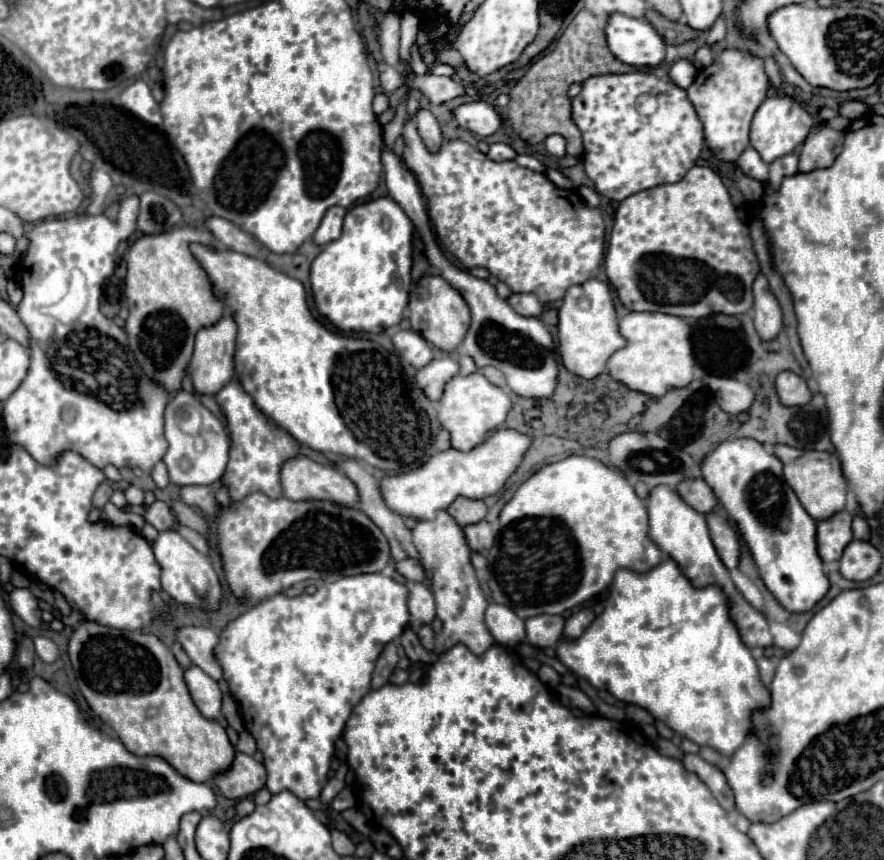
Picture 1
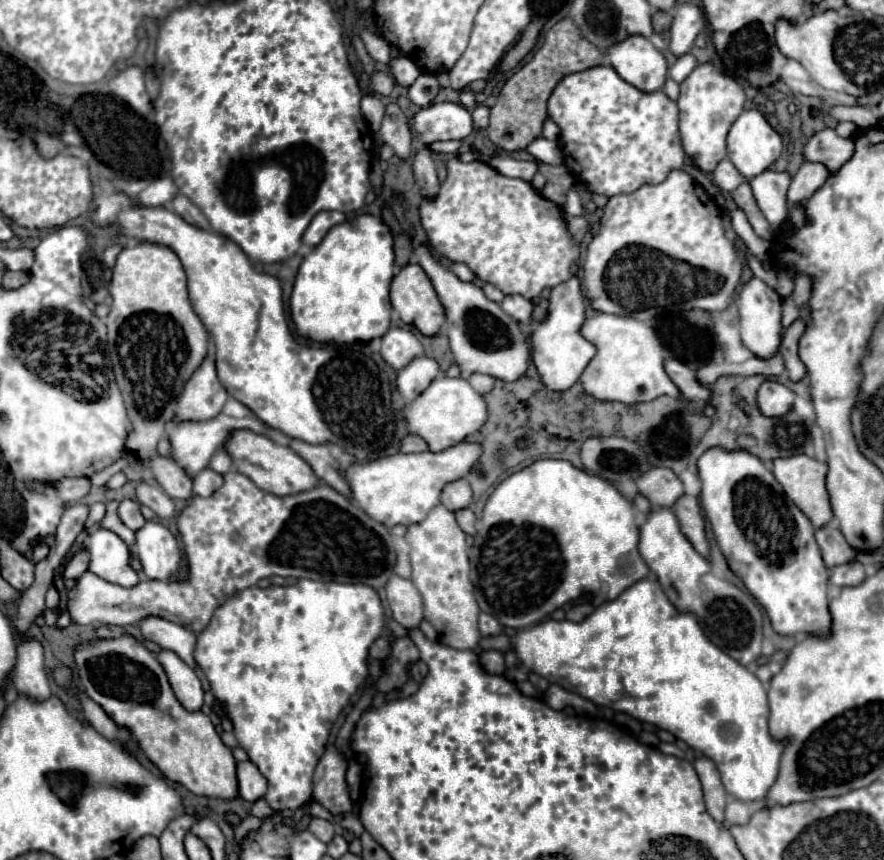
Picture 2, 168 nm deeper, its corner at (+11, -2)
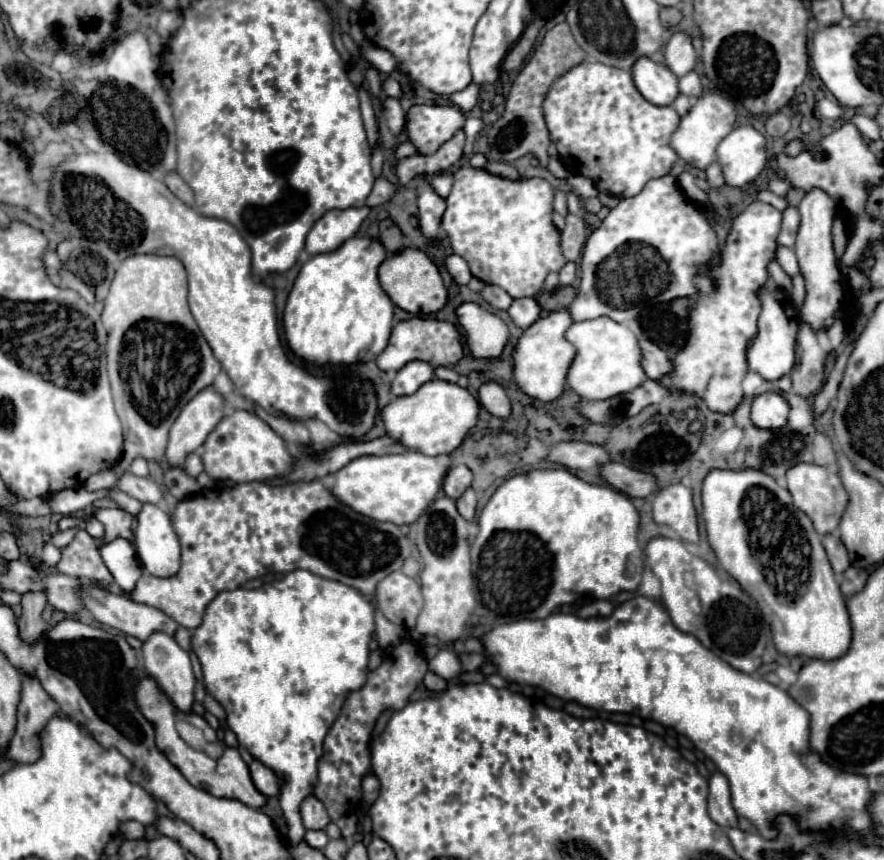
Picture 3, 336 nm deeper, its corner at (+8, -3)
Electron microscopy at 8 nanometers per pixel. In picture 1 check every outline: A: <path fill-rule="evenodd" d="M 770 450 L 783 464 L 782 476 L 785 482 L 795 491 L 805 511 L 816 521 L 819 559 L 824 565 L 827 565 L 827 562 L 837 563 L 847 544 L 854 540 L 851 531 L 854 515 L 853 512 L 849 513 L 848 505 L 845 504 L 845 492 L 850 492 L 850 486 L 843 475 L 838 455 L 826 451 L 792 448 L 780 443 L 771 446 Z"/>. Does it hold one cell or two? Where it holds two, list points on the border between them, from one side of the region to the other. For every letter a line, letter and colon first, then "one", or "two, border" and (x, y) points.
A: two, border (847, 508), (836, 511), (826, 519), (816, 521)

